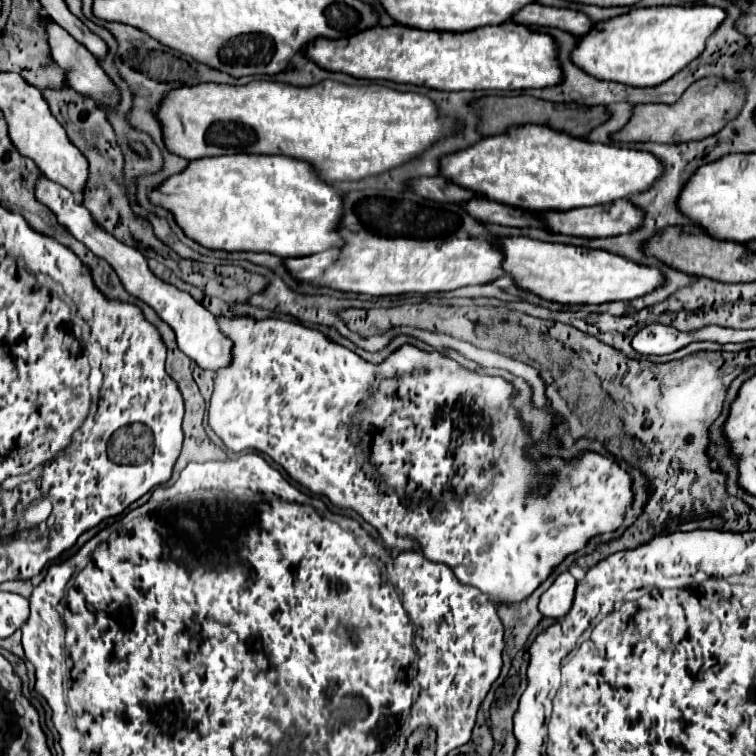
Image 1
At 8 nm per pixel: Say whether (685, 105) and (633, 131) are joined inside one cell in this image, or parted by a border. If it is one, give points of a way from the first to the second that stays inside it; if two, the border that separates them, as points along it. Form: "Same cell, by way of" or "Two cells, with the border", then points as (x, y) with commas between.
Same cell, by way of (661, 130)

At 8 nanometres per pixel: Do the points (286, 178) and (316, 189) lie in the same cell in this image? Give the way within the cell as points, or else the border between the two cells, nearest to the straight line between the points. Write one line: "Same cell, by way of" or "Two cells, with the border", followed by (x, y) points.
Same cell, by way of (301, 184)

